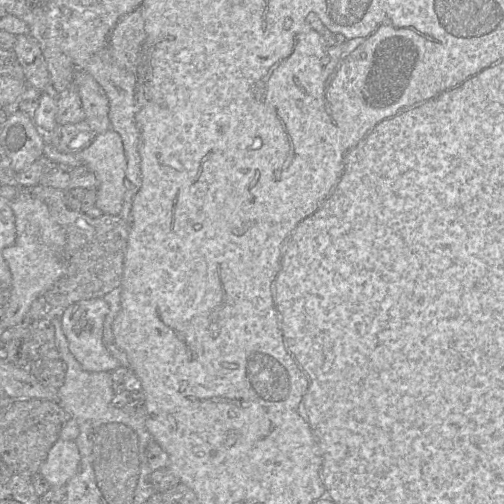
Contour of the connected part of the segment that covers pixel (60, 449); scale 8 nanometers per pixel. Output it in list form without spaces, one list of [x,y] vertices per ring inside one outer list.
[[[58,439],[39,468],[39,474],[51,487],[66,486],[78,472],[80,453],[75,440]]]

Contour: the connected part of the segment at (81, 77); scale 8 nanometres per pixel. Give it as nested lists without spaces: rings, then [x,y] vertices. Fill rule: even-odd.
[[[74,67],[73,82],[77,87],[85,121],[96,134],[103,134],[111,128],[109,102],[105,91],[91,74]]]

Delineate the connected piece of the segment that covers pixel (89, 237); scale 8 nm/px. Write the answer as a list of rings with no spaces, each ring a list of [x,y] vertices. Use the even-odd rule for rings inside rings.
[[[41,184],[24,190],[29,190],[32,196],[47,205],[50,215],[66,234],[64,247],[66,272],[42,295],[48,307],[67,308],[79,301],[103,298],[107,293],[121,286],[130,233],[129,222],[120,216],[103,214],[98,218],[91,218],[80,211],[73,211],[67,206],[66,191]]]

